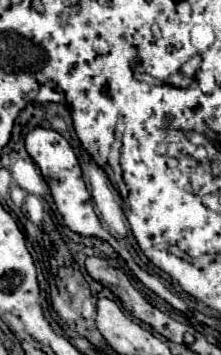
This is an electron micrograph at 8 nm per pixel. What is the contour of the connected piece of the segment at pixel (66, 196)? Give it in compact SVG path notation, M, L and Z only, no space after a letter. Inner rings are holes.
M33 128L31 132L25 136L24 144L25 148L27 148L27 154L29 154L29 156L33 158L33 162L41 168L43 178L45 178L45 180L55 180L55 182L47 182L47 184L49 184L51 196L53 196L53 200L55 200L55 206L57 206L59 214L63 216L63 222L65 222L73 232L77 232L77 234L81 234L81 236L97 236L97 238L109 242L109 244L115 248L115 252L127 262L127 266L135 272L135 276L137 276L149 290L153 290L159 298L167 300L175 310L185 312L185 302L183 302L183 300L175 300L175 294L169 292L169 289L166 288L157 275L141 270L141 268L135 264L135 260L131 258L131 254L127 252L127 248L123 248L123 246L101 226L101 222L99 222L99 218L97 218L97 214L95 214L95 210L93 210L93 202L91 202L91 198L89 198L89 192L87 192L85 182L83 182L83 174L81 168L79 168L79 160L77 160L77 156L75 156L71 144L69 144L59 132L47 128Z

